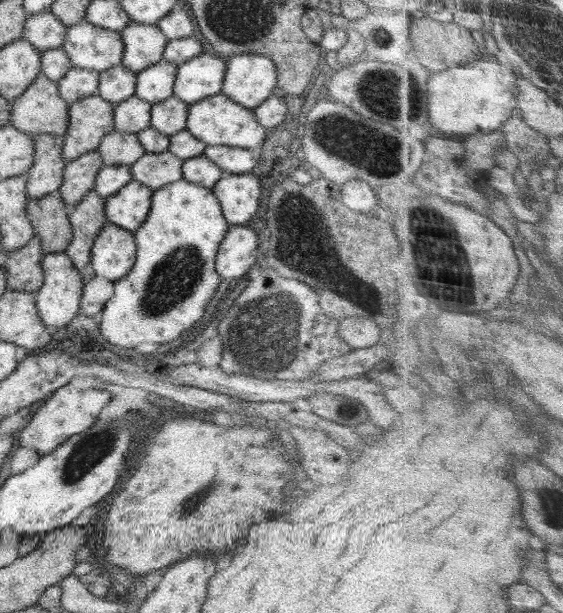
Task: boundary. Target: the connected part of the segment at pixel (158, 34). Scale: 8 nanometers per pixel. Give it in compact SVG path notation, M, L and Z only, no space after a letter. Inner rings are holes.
M132 21L120 31L120 35L124 42L121 65L125 69L138 74L163 59L168 39L156 25Z

